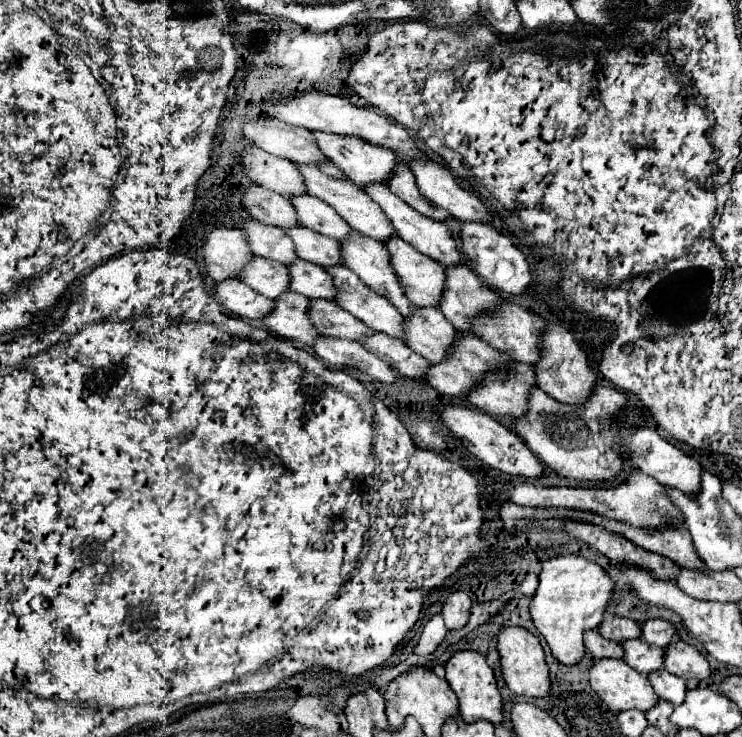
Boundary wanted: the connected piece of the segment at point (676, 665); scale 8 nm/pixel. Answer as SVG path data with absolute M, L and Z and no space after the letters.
M683 640L671 642L665 650L665 670L679 676L679 678L697 678L705 680L711 670L705 656Z

